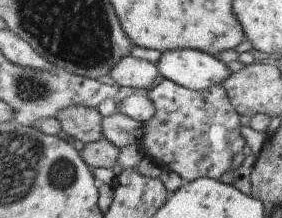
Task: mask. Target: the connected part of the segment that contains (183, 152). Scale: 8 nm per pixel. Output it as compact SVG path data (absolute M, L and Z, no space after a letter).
M163 79L148 91L147 96L153 101L155 112L143 123L144 133L138 142L144 156L151 158L162 168L173 170L187 183L199 177L218 179L224 172L231 170L233 156L242 150L245 140L240 134L240 114L220 84L194 91L172 80Z

